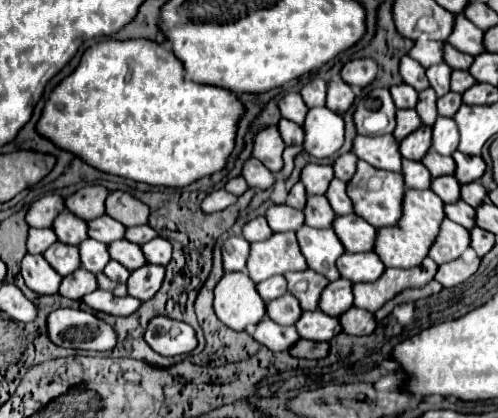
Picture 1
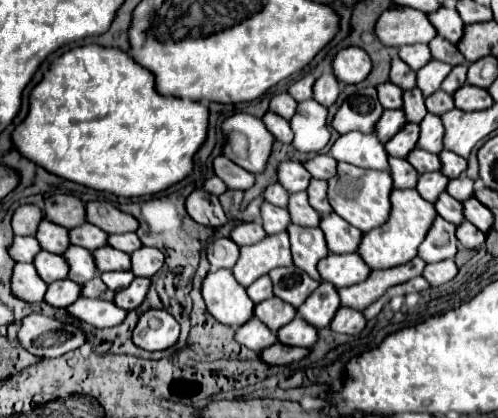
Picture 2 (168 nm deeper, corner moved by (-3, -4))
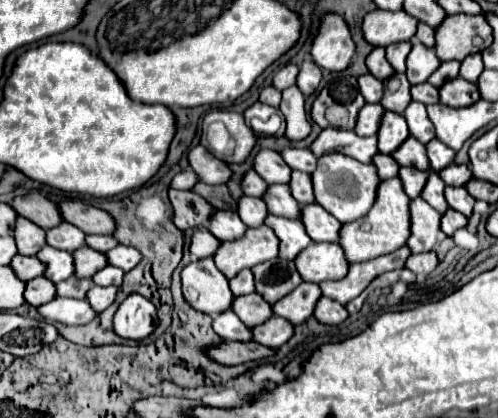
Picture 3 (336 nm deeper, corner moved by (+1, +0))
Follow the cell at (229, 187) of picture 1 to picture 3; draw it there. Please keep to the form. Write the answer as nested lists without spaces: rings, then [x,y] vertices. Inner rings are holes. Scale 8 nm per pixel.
[[[185,170],[185,172],[179,172],[173,176],[171,180],[171,188],[177,188],[177,190],[191,190],[197,182],[197,174],[193,174],[193,170]]]

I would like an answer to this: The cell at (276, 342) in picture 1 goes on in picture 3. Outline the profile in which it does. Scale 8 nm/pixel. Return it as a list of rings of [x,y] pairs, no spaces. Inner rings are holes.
[[[225,310],[217,316],[213,316],[213,330],[223,340],[241,340],[241,342],[251,340],[249,328],[233,314],[233,310]]]

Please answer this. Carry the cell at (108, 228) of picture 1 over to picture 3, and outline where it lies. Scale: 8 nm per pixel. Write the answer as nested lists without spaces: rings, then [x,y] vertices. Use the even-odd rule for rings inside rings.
[[[61,222],[47,232],[47,244],[57,250],[73,252],[77,250],[77,244],[85,244],[85,232],[77,230],[75,226],[69,226],[67,222]]]

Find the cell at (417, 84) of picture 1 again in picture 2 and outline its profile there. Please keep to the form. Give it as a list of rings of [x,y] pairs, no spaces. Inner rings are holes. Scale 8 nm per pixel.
[[[395,56],[393,62],[391,62],[391,82],[401,86],[403,90],[413,90],[417,88],[417,76],[413,70],[409,70],[409,66],[399,58]]]

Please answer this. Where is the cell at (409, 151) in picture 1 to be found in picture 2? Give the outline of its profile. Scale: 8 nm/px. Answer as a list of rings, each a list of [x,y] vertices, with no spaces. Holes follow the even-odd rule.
[[[405,124],[391,140],[389,144],[385,144],[385,150],[389,152],[389,156],[395,156],[395,158],[407,158],[409,152],[417,146],[417,140],[419,140],[419,124]]]

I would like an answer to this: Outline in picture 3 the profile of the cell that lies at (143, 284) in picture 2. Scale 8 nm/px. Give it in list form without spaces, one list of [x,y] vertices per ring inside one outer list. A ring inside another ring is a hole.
[[[91,286],[89,292],[87,292],[87,302],[91,304],[91,308],[95,312],[101,312],[107,306],[111,306],[115,302],[115,298],[117,298],[117,288],[115,286],[107,286],[107,288]]]

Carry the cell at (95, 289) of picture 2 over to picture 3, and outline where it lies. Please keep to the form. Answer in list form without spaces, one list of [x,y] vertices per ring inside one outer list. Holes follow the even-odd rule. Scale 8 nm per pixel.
[[[67,278],[63,282],[55,284],[57,296],[67,296],[67,298],[85,298],[85,290],[89,290],[91,280],[87,278]]]

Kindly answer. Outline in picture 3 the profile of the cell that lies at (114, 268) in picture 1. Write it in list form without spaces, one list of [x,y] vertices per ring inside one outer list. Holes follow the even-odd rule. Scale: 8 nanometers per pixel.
[[[105,266],[93,276],[93,282],[97,286],[111,286],[111,284],[121,286],[121,280],[123,280],[123,270],[117,270],[113,266]]]

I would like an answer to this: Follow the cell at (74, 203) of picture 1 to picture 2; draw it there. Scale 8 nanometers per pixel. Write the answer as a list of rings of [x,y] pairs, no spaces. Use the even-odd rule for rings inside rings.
[[[55,194],[47,198],[43,210],[45,210],[45,218],[67,228],[75,228],[87,222],[85,202],[73,194]]]

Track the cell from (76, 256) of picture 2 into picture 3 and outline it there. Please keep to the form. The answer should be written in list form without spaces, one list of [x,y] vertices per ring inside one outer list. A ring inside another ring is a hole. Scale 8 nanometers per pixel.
[[[43,246],[37,252],[37,258],[47,266],[43,276],[51,282],[61,282],[73,276],[73,256],[65,250],[53,250],[51,246]]]

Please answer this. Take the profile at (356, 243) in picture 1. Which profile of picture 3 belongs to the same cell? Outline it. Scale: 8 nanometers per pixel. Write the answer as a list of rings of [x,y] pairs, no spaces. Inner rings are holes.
[[[307,204],[301,208],[301,222],[313,242],[337,242],[341,222],[337,222],[323,206]]]

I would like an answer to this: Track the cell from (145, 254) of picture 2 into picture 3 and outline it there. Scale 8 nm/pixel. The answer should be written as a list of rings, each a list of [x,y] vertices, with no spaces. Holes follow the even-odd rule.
[[[115,246],[113,250],[105,252],[105,258],[109,266],[117,266],[127,272],[133,266],[137,266],[137,262],[141,260],[141,254],[137,254],[137,250],[133,250],[131,246]]]

